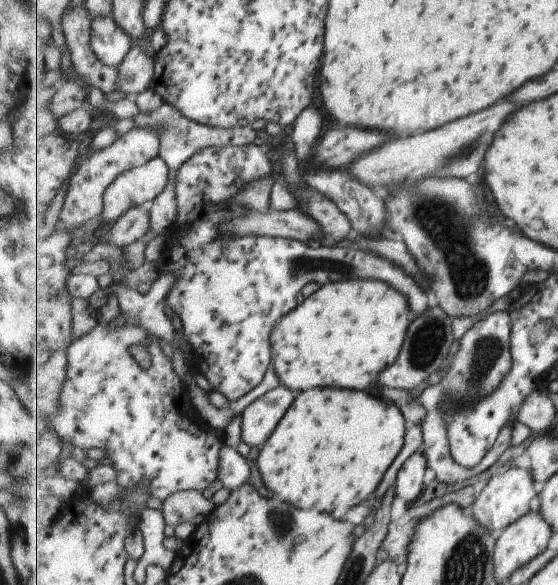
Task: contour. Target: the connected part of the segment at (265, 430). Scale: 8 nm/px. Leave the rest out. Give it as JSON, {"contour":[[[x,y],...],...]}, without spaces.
{"contour":[[[284,383],[252,401],[242,414],[243,440],[250,446],[262,448],[274,434],[296,398],[296,392]]]}

